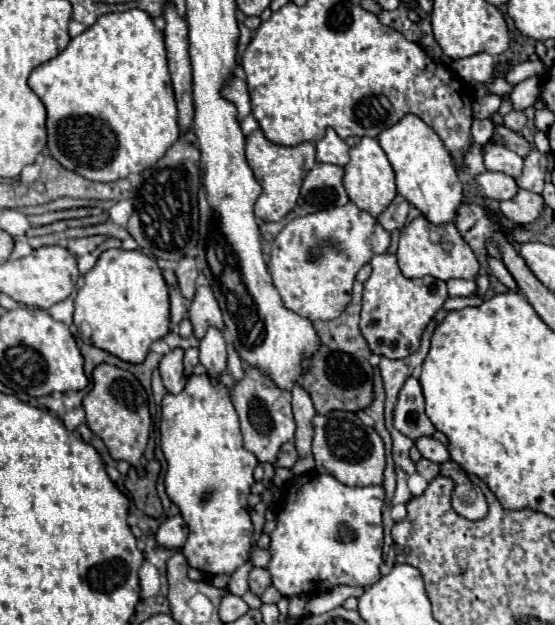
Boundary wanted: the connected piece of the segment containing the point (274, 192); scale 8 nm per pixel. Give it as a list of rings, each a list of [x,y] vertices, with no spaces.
[[[257,128],[245,138],[245,156],[249,168],[263,188],[261,196],[255,202],[255,216],[261,220],[281,220],[295,208],[303,178],[307,176],[311,166],[315,166],[315,144],[303,142],[297,146],[279,146],[267,140],[263,130]]]

